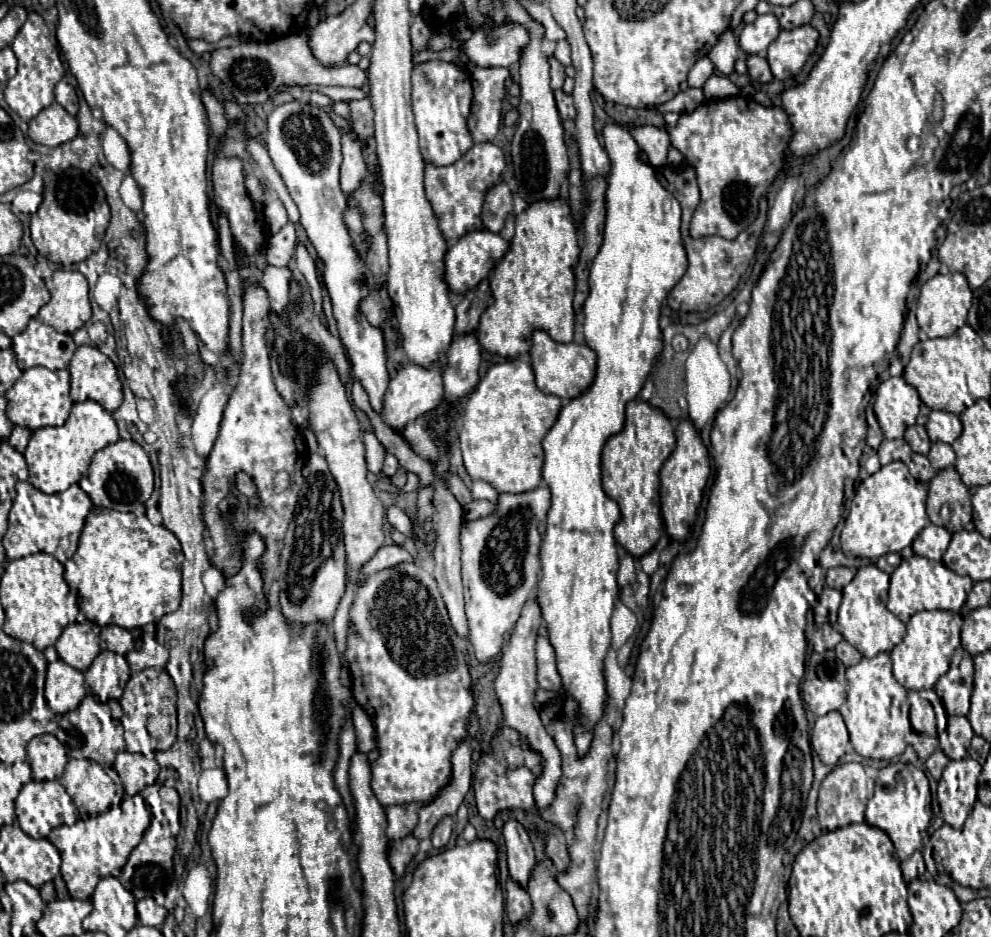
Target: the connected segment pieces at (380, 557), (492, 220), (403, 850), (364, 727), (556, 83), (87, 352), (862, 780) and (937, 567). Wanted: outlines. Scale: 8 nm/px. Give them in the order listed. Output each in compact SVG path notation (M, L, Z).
M382 546L364 566L362 566L362 574L372 574L372 572L378 572L378 570L384 570L384 568L392 568L400 562L410 562L412 556L402 548L402 546Z
M500 182L492 186L484 196L482 206L482 224L490 232L500 232L506 218L510 218L512 212L512 192L506 182Z
M406 836L404 840L398 840L392 844L392 848L396 848L394 856L388 856L388 862L394 870L394 874L402 874L406 870L406 864L412 860L412 856L418 852L418 846L420 846L420 840L416 836Z
M356 706L356 712L352 712L352 724L356 730L356 740L358 740L360 752L370 752L376 746L374 724L372 724L370 716L360 706Z
M548 56L548 64L550 64L550 78L552 78L550 86L552 86L554 90L560 90L562 84L564 84L564 78L566 78L564 66L562 66L554 56Z
M78 346L68 370L72 376L70 396L74 402L94 400L108 412L114 412L122 404L118 370L96 346Z
M858 762L838 764L820 786L818 794L818 820L824 831L833 831L852 824L852 822L864 822L864 810L868 800L874 794L874 780L866 776L864 766Z
M912 556L908 560L902 560L902 564L890 574L890 598L888 598L888 610L896 614L904 624L910 620L914 612L920 610L950 610L960 612L960 608L966 602L968 592L972 590L974 582L968 576L960 576L946 568L942 562L928 560L922 556Z

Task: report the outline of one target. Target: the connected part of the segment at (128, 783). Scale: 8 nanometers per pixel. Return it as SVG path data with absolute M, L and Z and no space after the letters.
M118 752L113 766L103 766L109 775L114 770L119 777L119 784L123 786L129 796L140 794L144 786L157 781L160 766L155 759L148 759L139 753Z

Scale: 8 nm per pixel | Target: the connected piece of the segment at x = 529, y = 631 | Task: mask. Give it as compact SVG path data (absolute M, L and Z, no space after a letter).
M530 598L524 602L522 614L516 622L516 626L512 628L512 636L508 640L508 644L502 648L502 656L500 656L500 668L498 668L498 676L494 680L494 688L502 706L502 714L504 714L504 724L510 728L516 728L520 734L526 736L528 746L538 750L542 754L544 760L544 770L538 776L536 784L534 784L534 798L536 798L536 806L538 808L546 808L556 792L556 784L562 776L562 760L560 760L560 752L554 746L554 740L546 734L540 716L534 708L534 690L538 688L536 684L536 654L534 654L534 646L536 646L536 638L538 638L538 628L542 624L542 612L540 612L540 604L536 598Z

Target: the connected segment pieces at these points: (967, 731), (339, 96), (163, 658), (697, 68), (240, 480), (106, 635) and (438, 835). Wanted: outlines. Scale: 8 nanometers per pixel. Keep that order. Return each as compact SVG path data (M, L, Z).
M950 716L946 730L940 734L940 748L950 760L962 760L968 754L974 732L966 716Z
M340 86L321 87L321 93L327 95L333 100L344 100L348 103L350 100L359 100L369 97L369 94L365 93L360 88L348 88Z
M142 636L138 640L138 646L126 656L126 660L132 672L140 672L144 668L164 670L168 662L168 650L160 642L156 642L154 636Z
M704 56L704 58L700 58L700 60L692 66L692 70L688 72L688 84L690 84L690 86L696 86L696 88L702 88L712 74L714 74L714 64L710 62L708 56Z
M238 472L238 474L236 474L236 488L238 488L240 494L244 494L244 496L248 498L248 504L250 504L252 508L262 508L258 490L256 490L256 486L252 484L252 478L250 478L246 472Z
M104 626L102 628L102 640L106 642L106 648L116 652L116 654L128 654L134 648L134 640L132 634L126 628L120 626Z
M444 816L444 818L436 824L436 828L434 828L434 832L432 832L432 844L434 844L434 848L446 846L448 840L450 840L450 834L452 834L452 816Z

